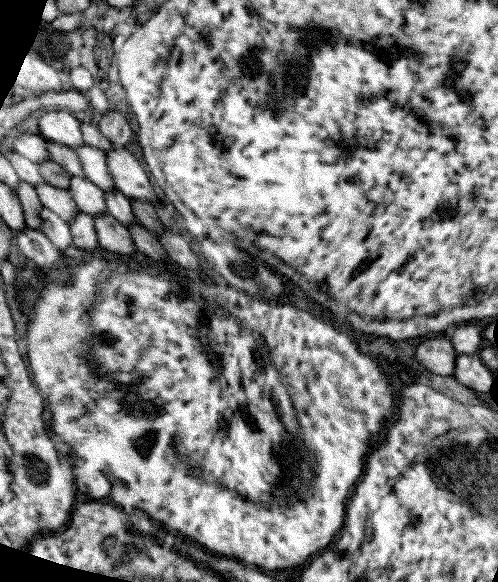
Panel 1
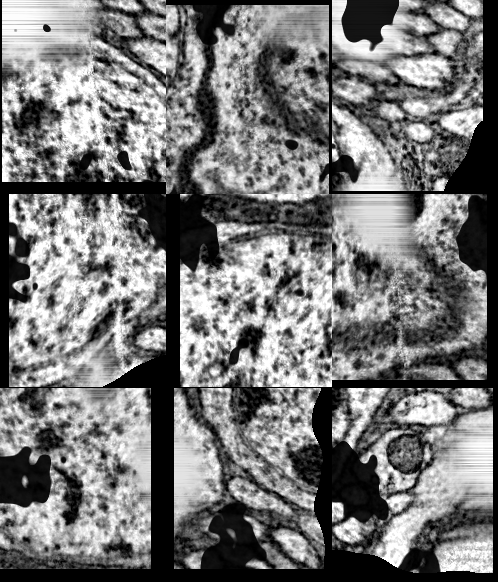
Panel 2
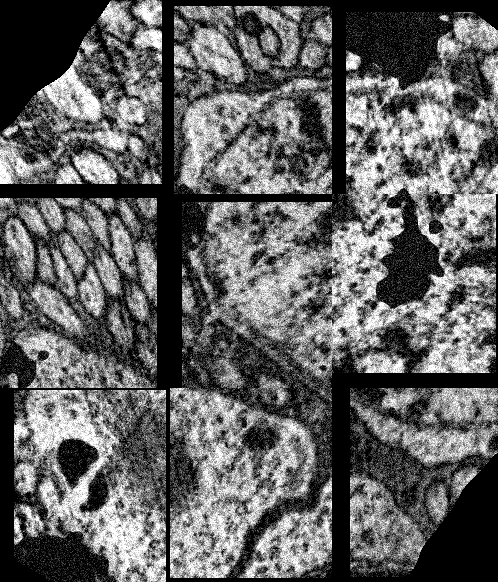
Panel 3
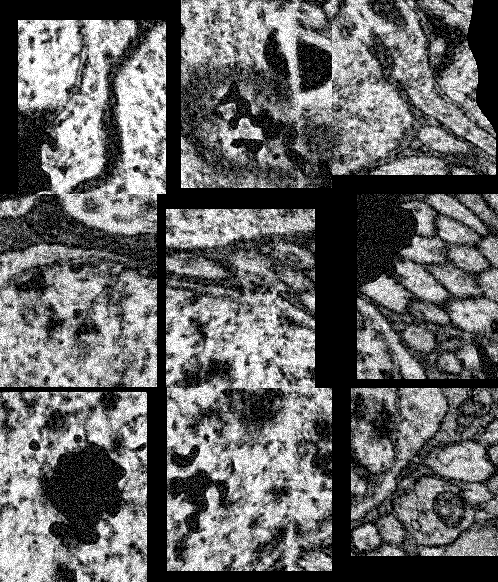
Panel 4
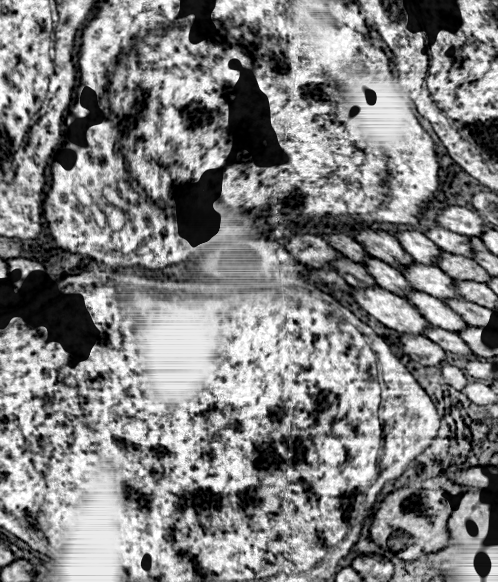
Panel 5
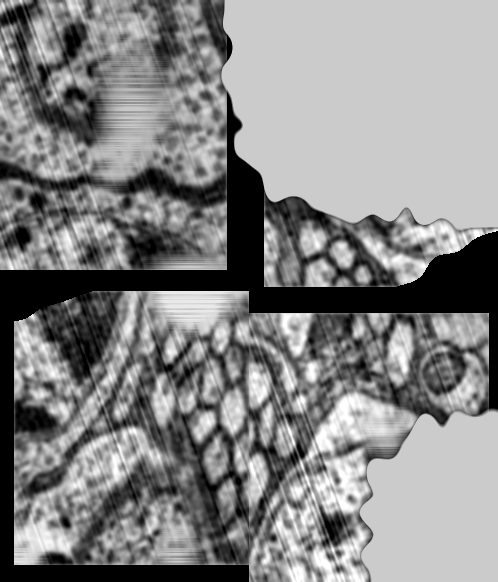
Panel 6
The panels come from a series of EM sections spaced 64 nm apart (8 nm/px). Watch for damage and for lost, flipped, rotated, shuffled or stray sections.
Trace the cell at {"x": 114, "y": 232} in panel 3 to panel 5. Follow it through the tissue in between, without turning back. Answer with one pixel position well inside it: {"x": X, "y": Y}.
{"x": 440, "y": 314}

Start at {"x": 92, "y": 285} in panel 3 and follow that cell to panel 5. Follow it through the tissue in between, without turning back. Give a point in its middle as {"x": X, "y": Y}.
{"x": 422, "y": 248}

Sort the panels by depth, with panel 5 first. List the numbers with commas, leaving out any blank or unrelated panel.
5, 1, 6, 2, 4, 3

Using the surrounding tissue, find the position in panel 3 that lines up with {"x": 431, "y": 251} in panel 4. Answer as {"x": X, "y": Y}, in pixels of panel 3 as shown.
{"x": 95, "y": 248}

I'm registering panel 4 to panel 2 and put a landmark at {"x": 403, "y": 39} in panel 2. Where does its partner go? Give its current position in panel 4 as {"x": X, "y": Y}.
{"x": 469, "y": 284}

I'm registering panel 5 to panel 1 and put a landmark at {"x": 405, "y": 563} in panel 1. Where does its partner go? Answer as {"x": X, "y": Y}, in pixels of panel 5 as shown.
{"x": 3, "y": 29}

